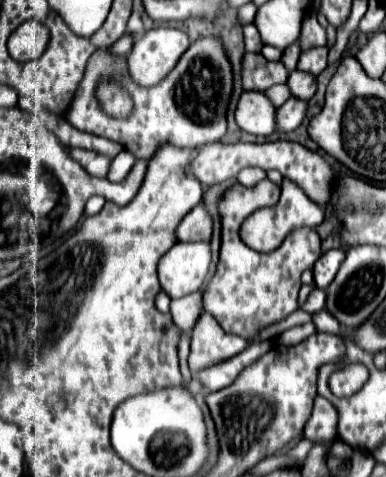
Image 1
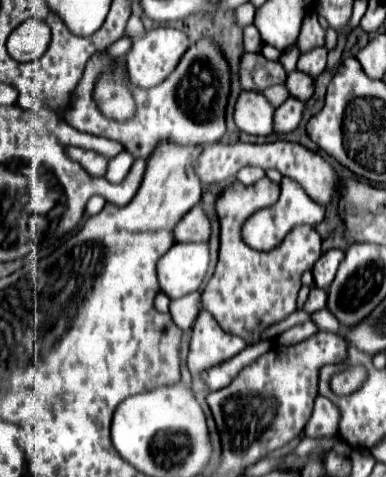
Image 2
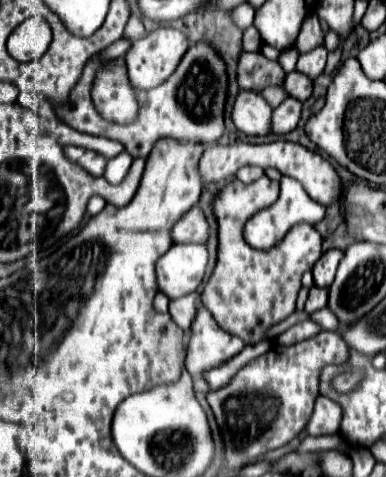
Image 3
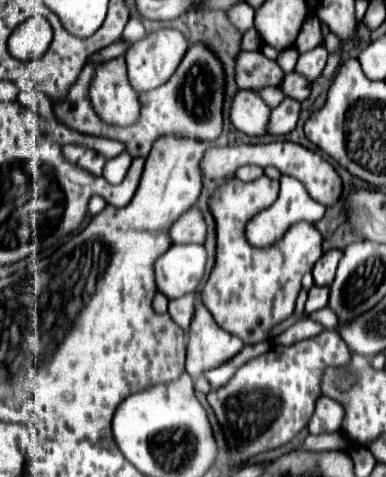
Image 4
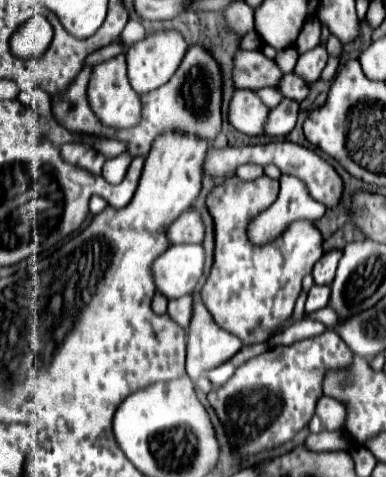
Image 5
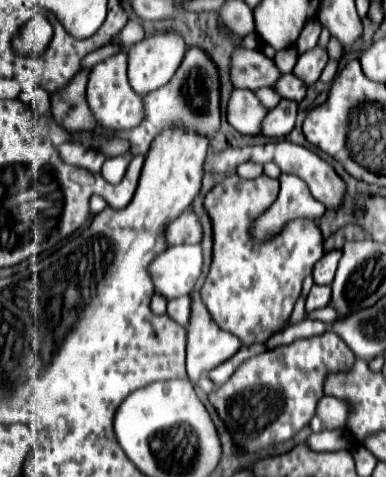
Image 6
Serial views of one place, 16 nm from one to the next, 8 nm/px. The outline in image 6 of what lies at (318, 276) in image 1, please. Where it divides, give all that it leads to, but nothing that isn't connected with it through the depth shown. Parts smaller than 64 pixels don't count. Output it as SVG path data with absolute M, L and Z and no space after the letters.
M330 250L326 252L314 266L314 284L332 284L334 280L334 272L336 272L336 266L338 266L338 260L342 258L342 252L340 250Z

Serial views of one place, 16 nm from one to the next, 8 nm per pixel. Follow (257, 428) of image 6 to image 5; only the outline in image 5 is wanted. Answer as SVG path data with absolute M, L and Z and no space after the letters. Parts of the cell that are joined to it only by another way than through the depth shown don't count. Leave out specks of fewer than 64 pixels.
M326 330L320 336L300 340L292 346L276 346L276 348L248 360L246 364L242 364L236 370L236 374L232 376L232 380L228 380L228 384L224 384L208 394L208 402L212 404L218 420L222 422L222 426L228 434L228 440L232 446L232 456L236 460L244 460L258 452L276 448L276 446L292 440L310 422L310 418L314 414L316 400L322 396L324 372L328 368L346 368L346 366L350 366L350 362L352 362L352 350L344 344L344 340L334 330Z

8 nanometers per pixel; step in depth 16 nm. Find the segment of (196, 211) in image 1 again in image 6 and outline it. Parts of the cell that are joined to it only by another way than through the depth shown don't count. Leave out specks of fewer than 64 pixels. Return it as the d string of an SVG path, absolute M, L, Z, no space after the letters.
M194 210L182 212L166 230L168 246L176 244L200 244L202 242L202 224Z

